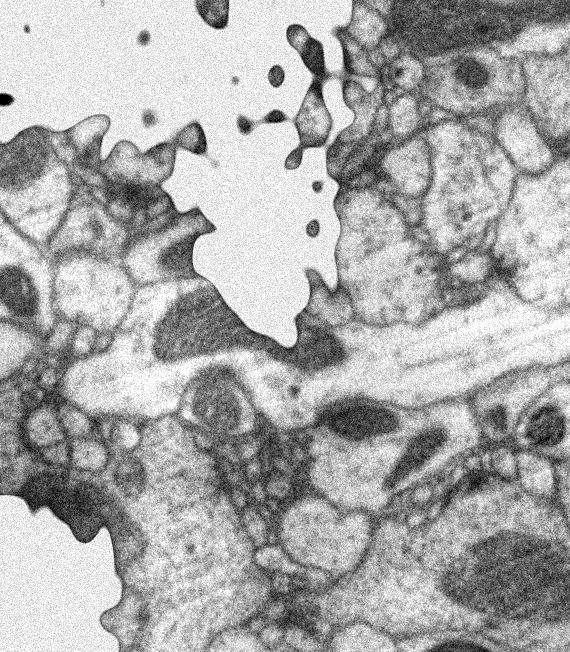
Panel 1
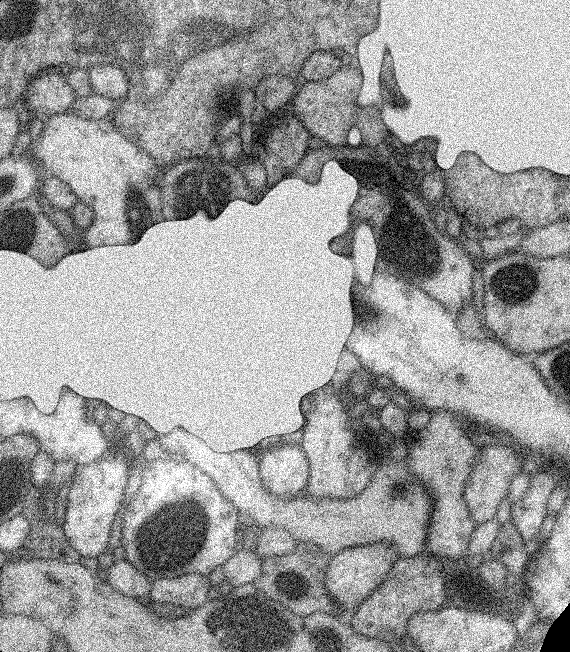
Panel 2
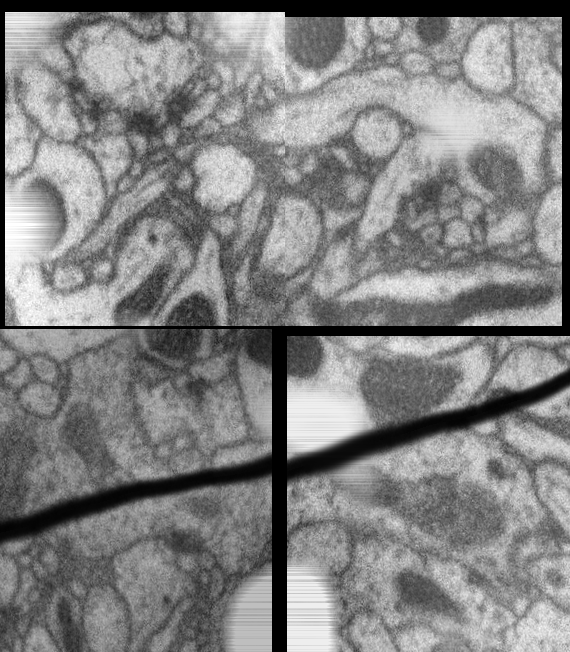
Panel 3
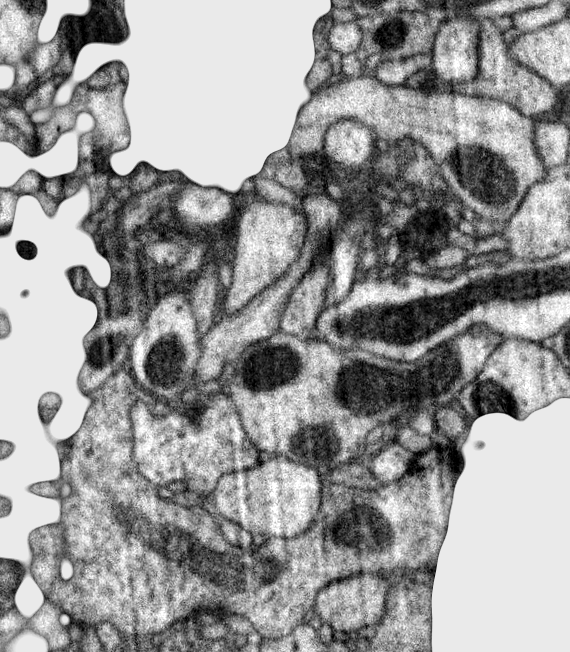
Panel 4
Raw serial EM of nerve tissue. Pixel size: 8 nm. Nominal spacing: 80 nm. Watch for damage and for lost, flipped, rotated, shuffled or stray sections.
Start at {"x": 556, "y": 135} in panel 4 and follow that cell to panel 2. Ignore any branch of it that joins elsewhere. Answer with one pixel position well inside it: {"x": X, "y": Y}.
{"x": 442, "y": 457}

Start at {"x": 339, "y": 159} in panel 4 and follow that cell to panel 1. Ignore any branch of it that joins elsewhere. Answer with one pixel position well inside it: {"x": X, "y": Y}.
{"x": 408, "y": 168}

